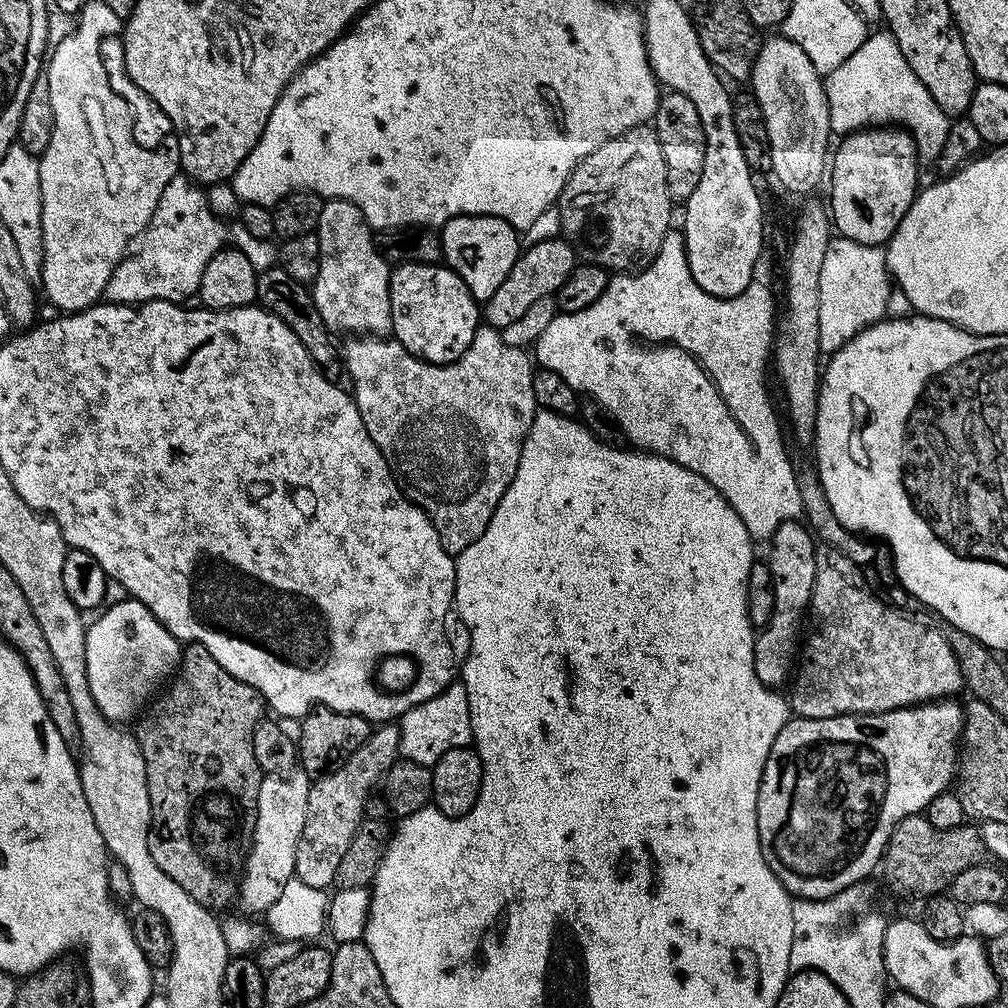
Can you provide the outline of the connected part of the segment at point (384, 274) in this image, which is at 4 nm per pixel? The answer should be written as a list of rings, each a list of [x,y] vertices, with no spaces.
[[[324,200],[322,218],[318,218],[318,226],[314,233],[320,243],[320,265],[318,278],[311,285],[312,301],[322,314],[322,322],[329,332],[339,334],[355,334],[357,337],[387,337],[392,331],[392,315],[390,314],[390,264],[380,254],[377,237],[369,228],[362,210],[349,200]]]

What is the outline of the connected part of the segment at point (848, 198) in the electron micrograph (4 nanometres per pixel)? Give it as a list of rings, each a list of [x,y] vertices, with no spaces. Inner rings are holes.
[[[873,126],[859,132],[847,133],[841,140],[844,141],[837,148],[835,145],[830,156],[830,172],[832,168],[831,223],[835,231],[845,236],[847,240],[877,246],[887,245],[898,230],[906,210],[910,210],[910,206],[916,200],[918,191],[916,144],[911,134],[899,126]]]

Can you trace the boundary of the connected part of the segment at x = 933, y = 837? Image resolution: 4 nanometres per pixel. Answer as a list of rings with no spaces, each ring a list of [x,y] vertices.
[[[927,815],[906,817],[892,831],[884,848],[882,872],[884,868],[884,880],[889,890],[900,896],[938,896],[951,885],[955,876],[962,874],[962,870],[985,863],[986,849],[981,833],[968,827],[939,829],[928,821]]]

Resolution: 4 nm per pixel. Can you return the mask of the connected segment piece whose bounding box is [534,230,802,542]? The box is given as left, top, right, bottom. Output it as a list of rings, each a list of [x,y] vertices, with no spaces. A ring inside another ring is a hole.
[[[669,230],[666,238],[662,242],[662,246],[658,250],[658,254],[652,259],[652,263],[647,265],[639,274],[620,274],[615,278],[609,279],[608,289],[602,294],[602,298],[598,298],[598,302],[594,302],[585,309],[578,310],[577,313],[560,312],[554,318],[554,322],[550,322],[550,326],[546,326],[544,333],[538,337],[534,345],[534,360],[539,367],[549,368],[554,374],[558,374],[558,378],[562,378],[570,385],[578,394],[583,394],[585,397],[591,398],[599,402],[602,406],[606,406],[606,410],[610,410],[610,414],[618,422],[618,426],[623,430],[625,437],[629,441],[633,440],[637,449],[645,452],[653,452],[656,456],[665,456],[674,462],[678,462],[682,466],[686,466],[690,470],[694,470],[694,474],[698,474],[702,478],[706,478],[706,482],[710,482],[710,486],[714,486],[714,490],[718,490],[722,494],[722,498],[726,498],[726,502],[730,502],[732,509],[738,514],[738,518],[742,518],[742,522],[746,526],[746,530],[751,534],[753,541],[767,541],[771,536],[778,531],[787,520],[795,520],[801,515],[800,495],[798,494],[798,482],[796,481],[797,469],[792,468],[792,460],[788,457],[788,452],[784,449],[784,440],[780,437],[780,424],[776,421],[776,412],[772,409],[772,400],[768,397],[768,388],[764,385],[764,367],[769,367],[770,364],[770,349],[774,344],[774,312],[772,316],[772,292],[766,285],[760,282],[753,284],[743,292],[741,296],[735,296],[729,300],[723,300],[717,296],[706,294],[706,290],[702,290],[702,286],[698,286],[694,282],[694,278],[690,274],[690,266],[688,265],[688,255],[686,254],[686,246],[684,245],[683,235],[679,231]]]

